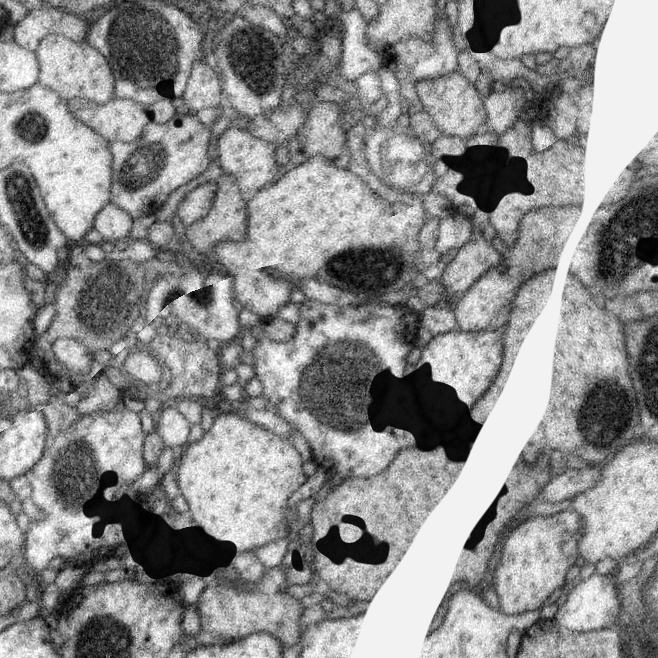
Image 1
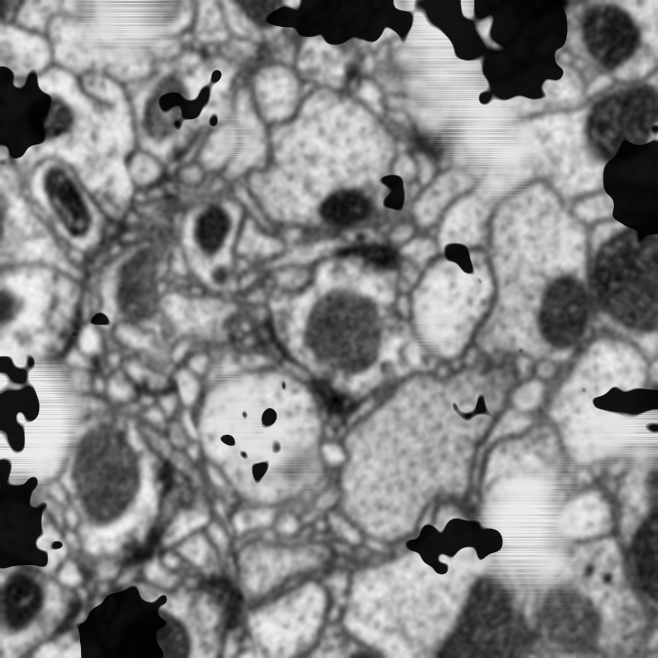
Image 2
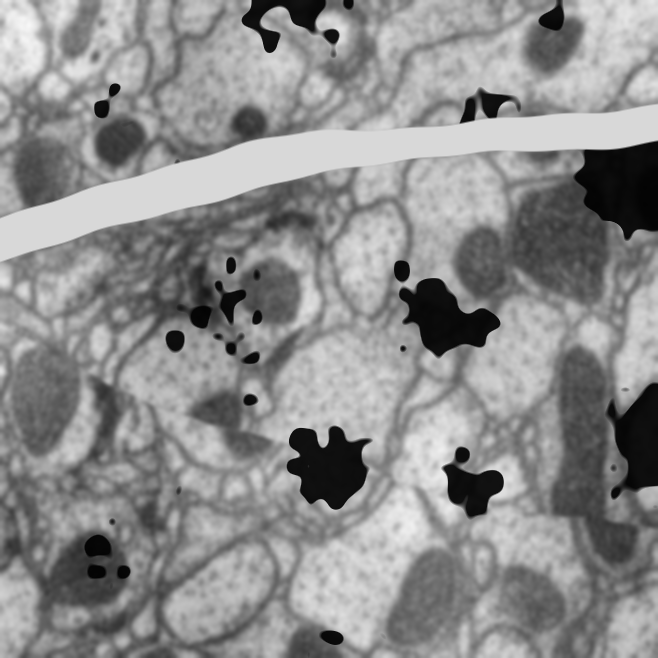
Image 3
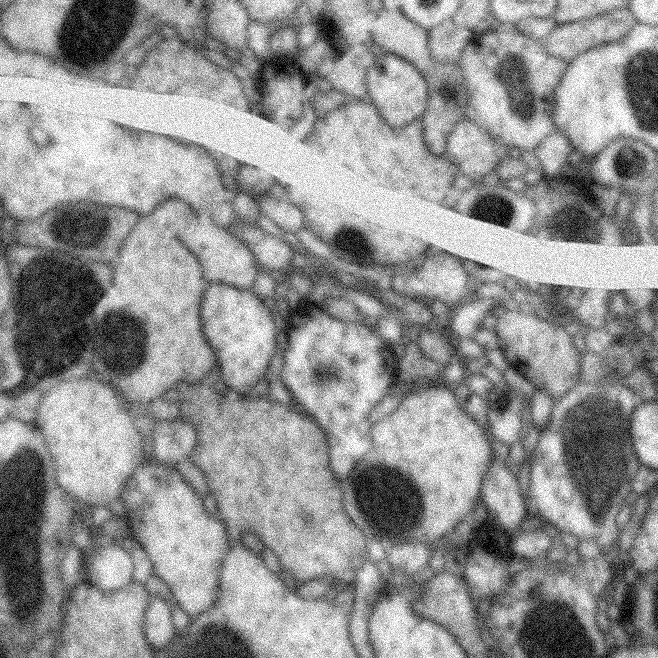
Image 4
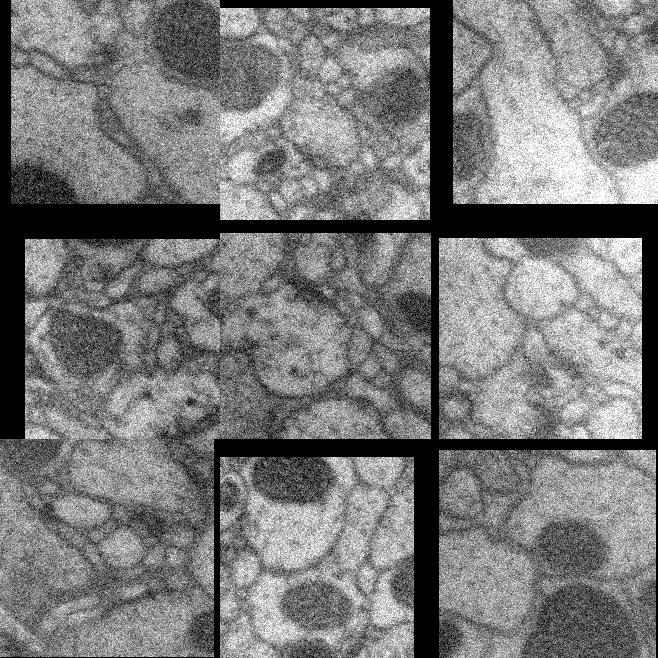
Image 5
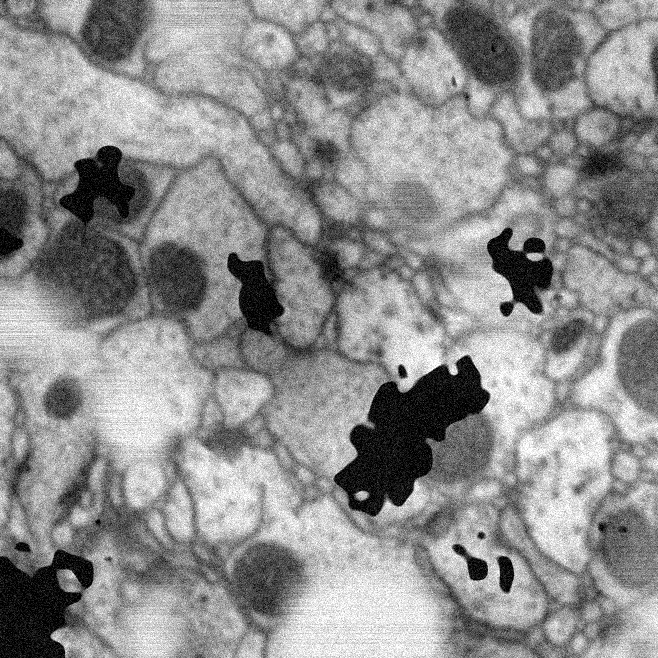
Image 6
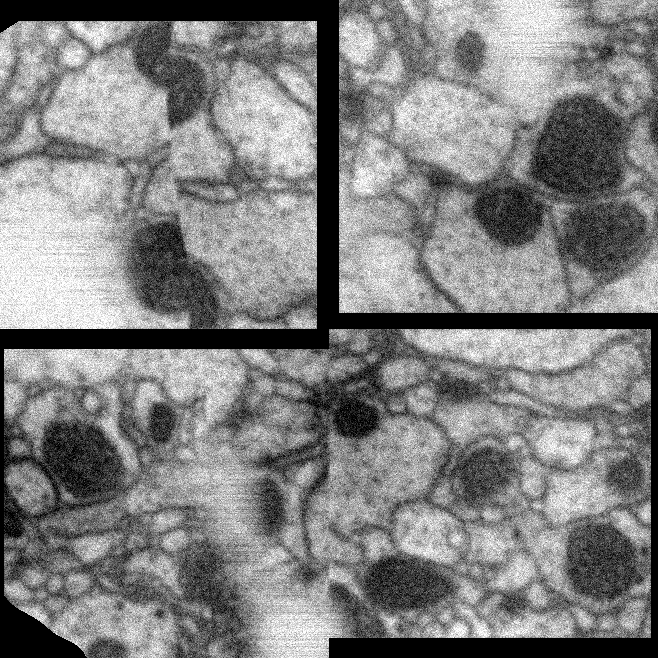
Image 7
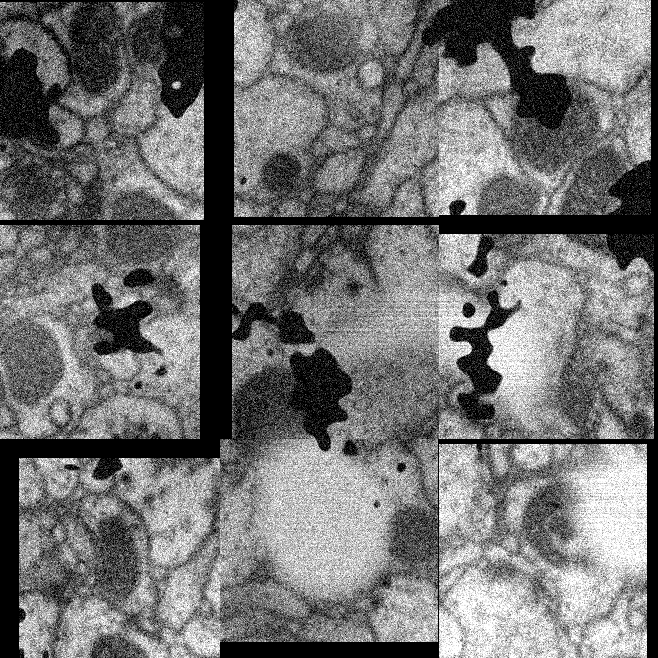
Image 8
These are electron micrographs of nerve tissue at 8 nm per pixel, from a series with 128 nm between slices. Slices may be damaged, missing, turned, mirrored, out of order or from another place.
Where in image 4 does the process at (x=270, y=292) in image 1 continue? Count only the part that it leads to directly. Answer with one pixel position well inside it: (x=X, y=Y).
(x=441, y=277)

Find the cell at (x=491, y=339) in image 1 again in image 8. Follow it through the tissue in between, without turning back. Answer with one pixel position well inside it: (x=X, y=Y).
(x=408, y=264)

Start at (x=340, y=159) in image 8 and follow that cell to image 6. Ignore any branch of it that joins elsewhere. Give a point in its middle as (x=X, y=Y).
(x=336, y=203)

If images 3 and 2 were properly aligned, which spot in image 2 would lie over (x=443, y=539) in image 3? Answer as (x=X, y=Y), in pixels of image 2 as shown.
(x=488, y=566)

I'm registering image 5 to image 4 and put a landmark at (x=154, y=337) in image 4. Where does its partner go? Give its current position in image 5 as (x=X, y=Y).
(x=568, y=519)

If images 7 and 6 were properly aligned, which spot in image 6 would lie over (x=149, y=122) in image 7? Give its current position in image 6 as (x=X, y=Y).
(x=372, y=562)

